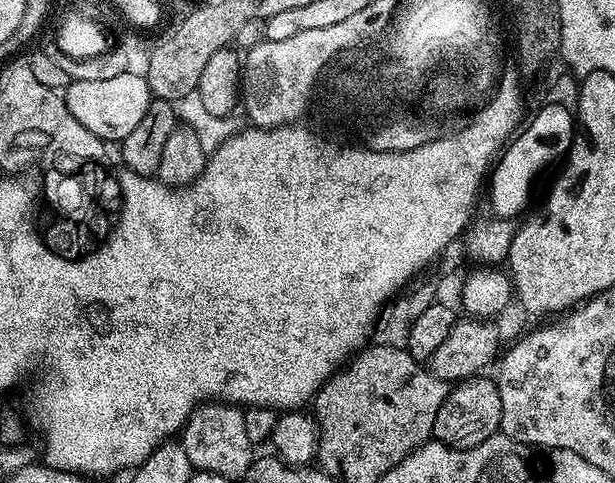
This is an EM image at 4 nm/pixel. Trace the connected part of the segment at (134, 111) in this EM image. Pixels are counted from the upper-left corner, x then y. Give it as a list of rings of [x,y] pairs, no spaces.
[[[133,70],[126,74],[118,74],[118,78],[106,78],[99,82],[86,82],[85,80],[73,80],[62,95],[66,106],[86,130],[93,132],[99,140],[105,142],[123,142],[142,122],[146,110],[151,106],[154,93],[145,77]]]

